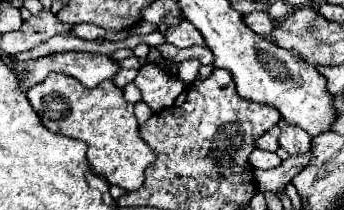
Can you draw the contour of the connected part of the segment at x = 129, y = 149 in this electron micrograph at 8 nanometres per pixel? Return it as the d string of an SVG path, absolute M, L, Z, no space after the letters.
M51 72L41 84L29 88L27 98L45 128L87 144L87 162L93 174L105 178L109 184L125 188L127 192L137 190L143 184L143 172L153 164L155 156L139 136L133 104L123 98L123 92L111 80L103 80L103 84L97 84L95 88L85 88L73 76Z

